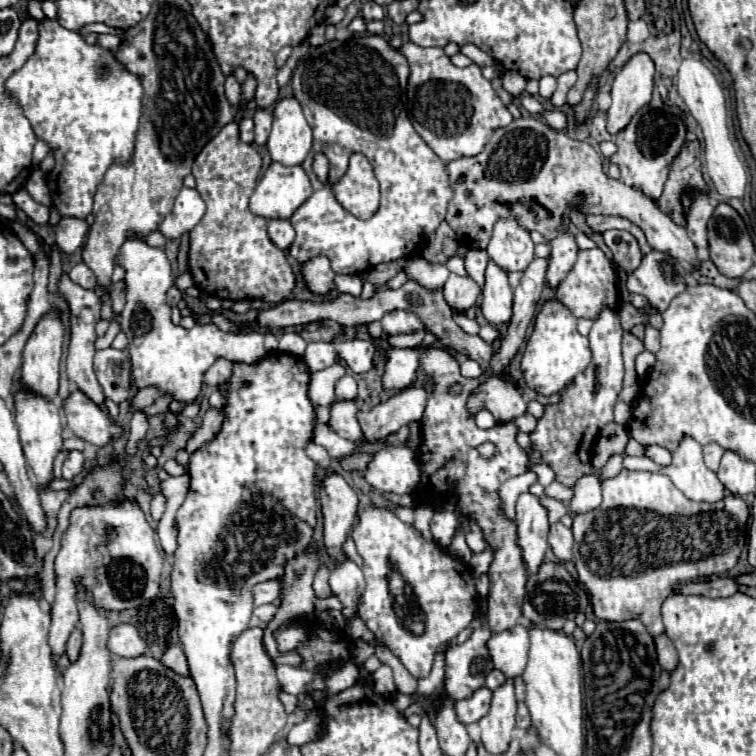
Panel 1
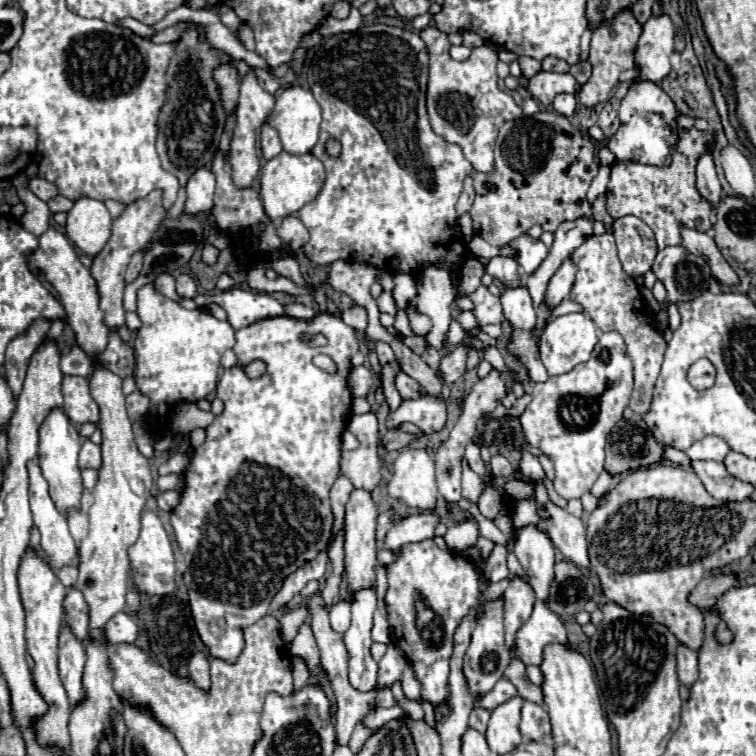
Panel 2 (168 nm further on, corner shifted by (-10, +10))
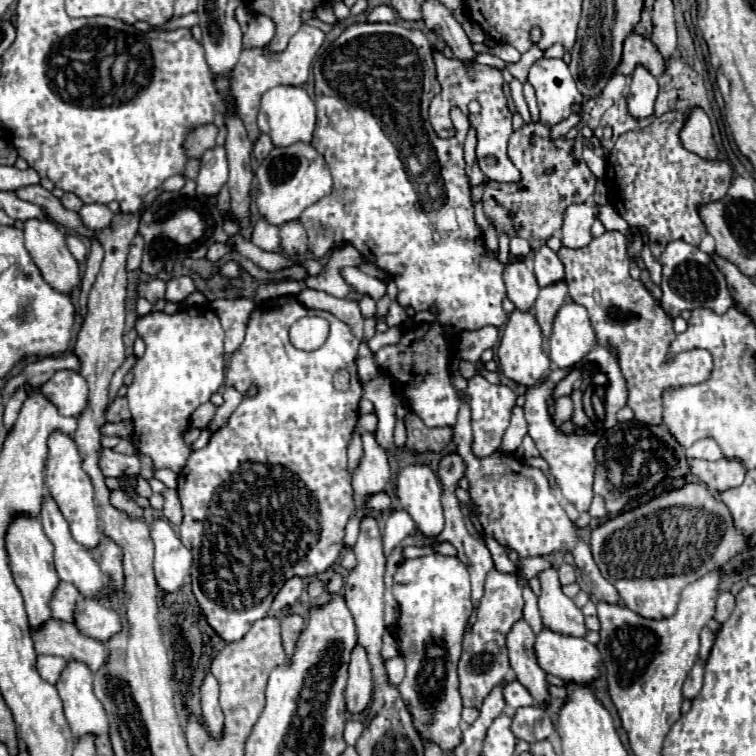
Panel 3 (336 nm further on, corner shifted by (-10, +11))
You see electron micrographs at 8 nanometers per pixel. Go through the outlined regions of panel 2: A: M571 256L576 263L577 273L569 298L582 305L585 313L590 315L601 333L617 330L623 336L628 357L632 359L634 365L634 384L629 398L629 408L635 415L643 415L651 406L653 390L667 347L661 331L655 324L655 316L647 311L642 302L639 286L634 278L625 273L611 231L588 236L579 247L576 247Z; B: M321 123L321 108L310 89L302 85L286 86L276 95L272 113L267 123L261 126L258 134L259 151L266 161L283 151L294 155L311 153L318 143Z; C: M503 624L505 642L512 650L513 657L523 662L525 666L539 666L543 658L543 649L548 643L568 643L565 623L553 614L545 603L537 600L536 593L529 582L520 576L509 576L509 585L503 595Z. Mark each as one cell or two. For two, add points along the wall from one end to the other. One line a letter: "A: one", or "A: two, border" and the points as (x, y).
A: one
B: two, border (267, 123), (277, 132), (283, 150)
C: two, border (537, 600), (533, 604), (531, 614), (516, 630), (513, 636), (512, 649)

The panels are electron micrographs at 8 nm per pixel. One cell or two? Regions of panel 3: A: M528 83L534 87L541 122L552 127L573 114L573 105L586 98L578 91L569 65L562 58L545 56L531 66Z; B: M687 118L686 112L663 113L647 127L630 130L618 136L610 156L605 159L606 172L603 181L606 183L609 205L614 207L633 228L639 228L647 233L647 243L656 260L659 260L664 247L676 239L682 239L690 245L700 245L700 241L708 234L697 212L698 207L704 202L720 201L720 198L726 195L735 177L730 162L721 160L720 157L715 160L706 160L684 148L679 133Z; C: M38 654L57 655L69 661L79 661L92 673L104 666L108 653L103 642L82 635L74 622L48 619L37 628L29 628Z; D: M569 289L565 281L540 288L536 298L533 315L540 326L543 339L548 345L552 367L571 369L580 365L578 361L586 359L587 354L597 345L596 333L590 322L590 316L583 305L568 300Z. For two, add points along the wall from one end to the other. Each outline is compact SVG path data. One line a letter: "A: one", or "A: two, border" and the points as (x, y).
A: one
B: one
C: one
D: two, border (568, 300), (559, 308), (554, 317), (547, 343)

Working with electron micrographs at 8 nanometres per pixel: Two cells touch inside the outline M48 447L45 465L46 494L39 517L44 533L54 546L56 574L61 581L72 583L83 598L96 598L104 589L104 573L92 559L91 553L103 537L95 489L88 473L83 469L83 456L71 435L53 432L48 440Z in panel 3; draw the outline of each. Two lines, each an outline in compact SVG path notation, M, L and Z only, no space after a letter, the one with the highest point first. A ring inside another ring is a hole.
M60 431L53 432L48 440L48 457L45 465L46 493L53 497L62 516L68 522L74 540L80 543L81 548L94 550L100 543L103 533L99 522L99 511L95 502L95 489L88 473L82 465L83 456L76 448L71 435Z
M48 493L43 497L39 517L41 518L44 533L54 546L54 563L58 578L61 581L72 583L80 591L83 598L96 598L96 595L104 589L104 573L96 565L96 561L92 559L91 550L81 548L80 543L74 540L68 522L62 516L62 512L53 501L53 497Z

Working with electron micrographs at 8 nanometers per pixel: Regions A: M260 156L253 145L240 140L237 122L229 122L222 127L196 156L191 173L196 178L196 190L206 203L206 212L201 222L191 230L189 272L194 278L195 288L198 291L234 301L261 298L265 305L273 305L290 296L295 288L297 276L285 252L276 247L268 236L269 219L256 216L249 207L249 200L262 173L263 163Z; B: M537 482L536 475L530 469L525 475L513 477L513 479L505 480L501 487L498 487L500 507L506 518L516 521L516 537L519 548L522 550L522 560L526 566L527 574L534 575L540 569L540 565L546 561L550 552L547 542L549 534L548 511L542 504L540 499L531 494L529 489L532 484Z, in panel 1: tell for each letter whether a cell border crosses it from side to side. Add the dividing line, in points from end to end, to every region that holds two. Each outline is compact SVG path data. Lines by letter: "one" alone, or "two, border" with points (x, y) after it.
A: one
B: two, border (528, 491), (524, 491), (515, 501), (515, 518)

